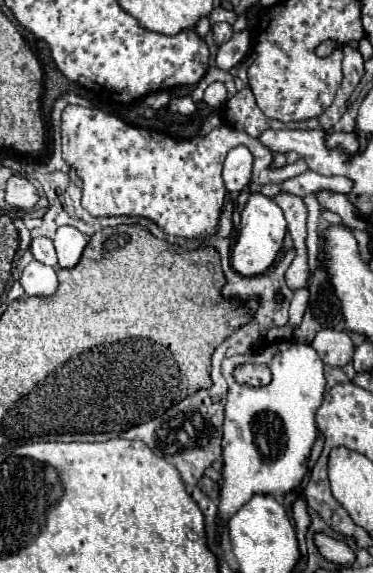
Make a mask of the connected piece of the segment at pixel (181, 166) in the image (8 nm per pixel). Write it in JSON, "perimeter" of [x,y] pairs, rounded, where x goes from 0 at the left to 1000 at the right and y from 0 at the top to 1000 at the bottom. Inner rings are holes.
{"perimeter":[[[177,185],[166,195],[166,276],[220,311],[220,360],[247,377],[381,377],[445,408],[552,415],[584,405],[606,346],[590,300],[617,258],[654,251],[681,274],[673,316],[708,323],[761,318],[826,297],[815,279],[751,297],[724,293],[729,265],[617,220],[584,220],[552,237],[475,244],[418,227],[362,222],[263,188]]]}

